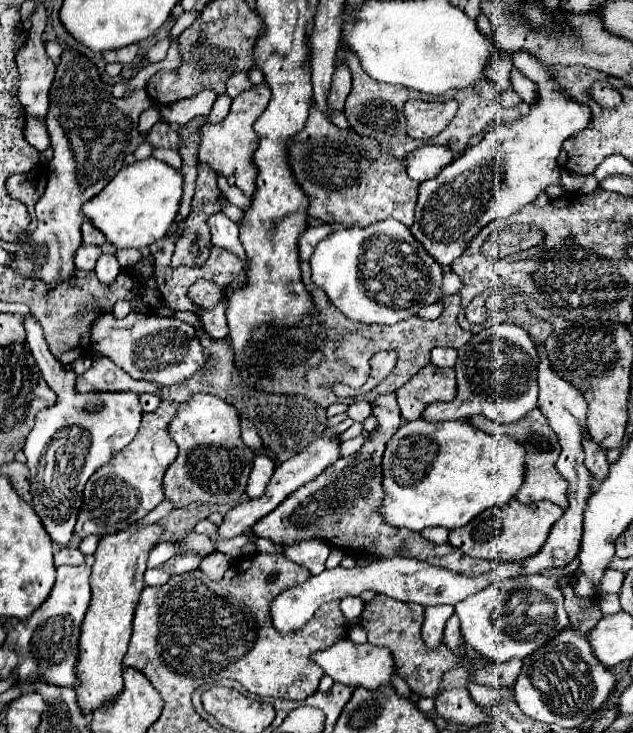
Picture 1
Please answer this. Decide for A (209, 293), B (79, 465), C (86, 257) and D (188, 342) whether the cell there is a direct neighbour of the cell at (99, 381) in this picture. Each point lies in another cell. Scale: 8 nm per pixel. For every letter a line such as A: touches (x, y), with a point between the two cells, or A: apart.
A: apart
B: touches (100, 391)
C: apart
D: touches (126, 372)

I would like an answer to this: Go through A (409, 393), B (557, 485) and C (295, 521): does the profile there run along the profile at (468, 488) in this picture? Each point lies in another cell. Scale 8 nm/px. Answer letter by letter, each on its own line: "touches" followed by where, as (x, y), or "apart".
A: touches (411, 420)
B: touches (514, 439)
C: touches (384, 488)

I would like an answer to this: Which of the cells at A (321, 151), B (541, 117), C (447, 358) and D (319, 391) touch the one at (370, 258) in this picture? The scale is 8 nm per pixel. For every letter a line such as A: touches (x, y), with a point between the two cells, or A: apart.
A: touches (374, 223)
B: touches (424, 247)
C: apart
D: touches (342, 311)

